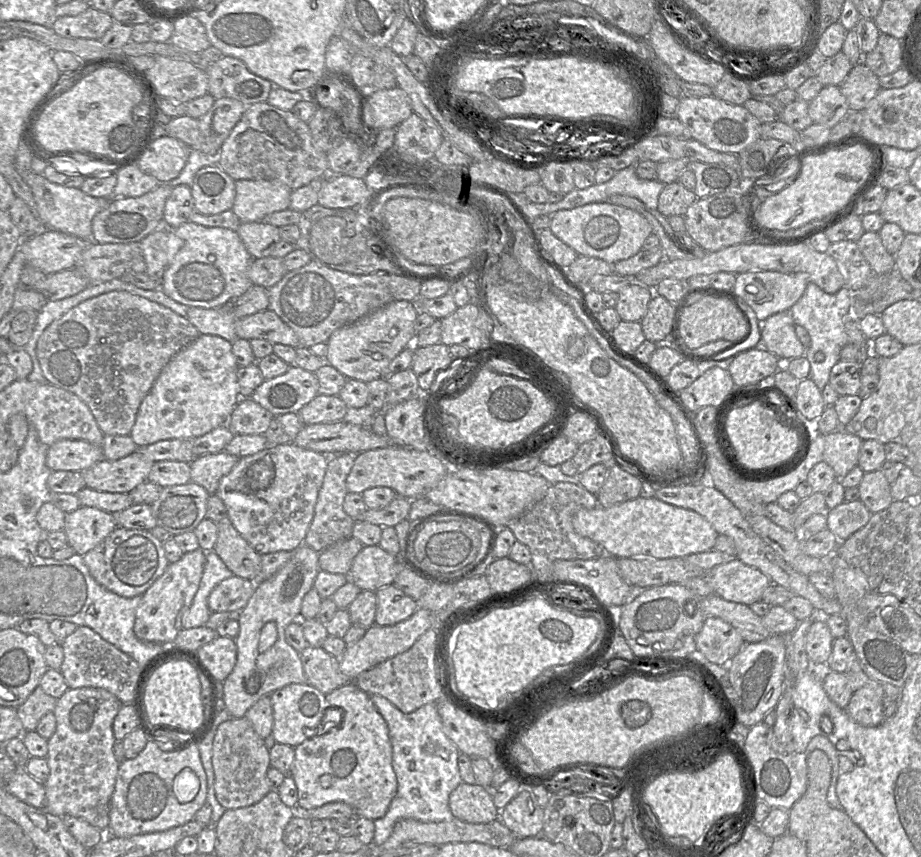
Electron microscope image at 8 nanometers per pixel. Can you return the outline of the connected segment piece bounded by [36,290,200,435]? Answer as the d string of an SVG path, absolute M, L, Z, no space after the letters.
M110 291L70 309L46 327L36 354L46 381L77 395L92 412L104 435L129 435L143 399L167 363L198 336L197 328L171 309L127 291Z

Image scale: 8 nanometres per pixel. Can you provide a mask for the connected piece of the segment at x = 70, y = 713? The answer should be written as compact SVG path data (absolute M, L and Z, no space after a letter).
M101 688L68 689L58 700L54 715L56 730L48 739L50 774L43 783L48 813L82 819L101 831L108 831L110 801L115 789L119 762L114 756L113 722L122 702Z

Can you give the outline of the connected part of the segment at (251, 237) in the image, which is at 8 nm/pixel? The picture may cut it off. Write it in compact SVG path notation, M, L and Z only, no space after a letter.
M265 222L239 223L236 231L253 259L271 256L281 240L279 227Z

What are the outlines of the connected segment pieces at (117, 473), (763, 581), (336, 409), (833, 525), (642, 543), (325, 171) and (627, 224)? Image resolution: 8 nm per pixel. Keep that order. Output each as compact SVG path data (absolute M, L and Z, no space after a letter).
M136 450L115 461L102 459L82 473L87 488L128 494L141 483L148 481L153 463Z
M738 558L720 564L705 575L714 593L721 598L750 606L762 601L762 594L772 583L760 570Z
M317 394L297 413L305 425L342 421L348 406L338 395Z
M861 500L844 501L825 513L827 516L827 528L840 541L846 540L864 527L872 516L872 513Z
M655 497L622 502L611 507L580 509L573 516L575 531L604 547L615 558L652 557L667 559L686 557L713 550L718 533L695 511L665 503Z
M268 102L246 107L217 155L217 165L232 179L279 180L295 190L329 174L327 153L315 148L308 123Z
M607 202L588 203L548 215L552 233L578 255L600 258L609 263L627 259L638 253L645 239L652 233L650 223L641 214Z

